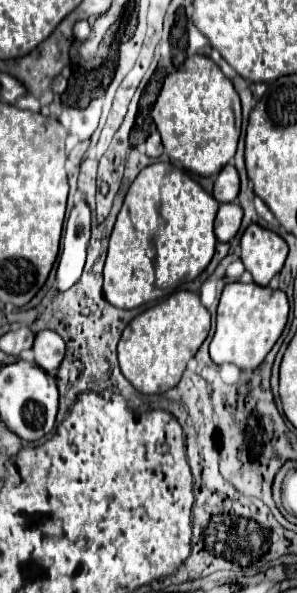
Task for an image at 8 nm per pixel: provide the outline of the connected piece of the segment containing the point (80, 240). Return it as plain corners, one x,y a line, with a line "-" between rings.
82,201
76,209
72,209
66,233
64,233
64,247
56,271
56,289
68,291
82,275
84,261
86,261
86,247
90,241
90,209

